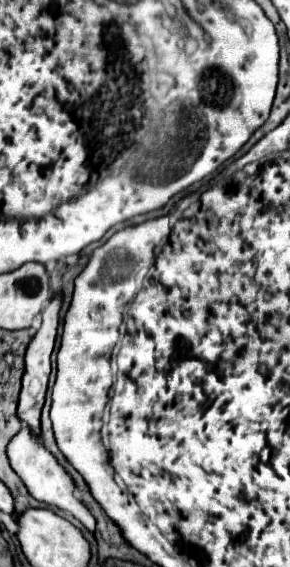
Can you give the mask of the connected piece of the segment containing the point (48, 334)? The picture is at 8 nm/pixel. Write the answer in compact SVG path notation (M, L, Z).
M60 296L52 298L48 306L42 312L42 328L36 332L32 338L28 350L26 350L26 372L22 378L22 390L18 398L18 418L22 420L24 426L32 428L36 436L42 434L40 430L40 412L44 406L44 396L48 388L48 376L50 376L50 354L54 350L54 340L56 340L56 328L58 328L58 310L60 310Z

